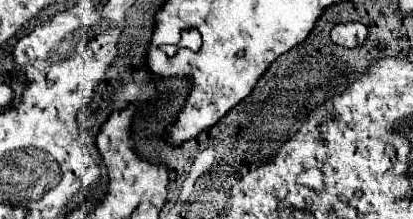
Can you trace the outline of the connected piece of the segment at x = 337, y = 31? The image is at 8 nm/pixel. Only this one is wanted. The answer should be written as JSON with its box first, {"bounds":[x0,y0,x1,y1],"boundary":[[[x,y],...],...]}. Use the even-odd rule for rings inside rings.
{"bounds":[330,23,368,49],"boundary":[[[340,23],[340,25],[334,25],[330,37],[336,45],[352,49],[352,47],[360,47],[366,43],[368,29],[362,23]]]}

